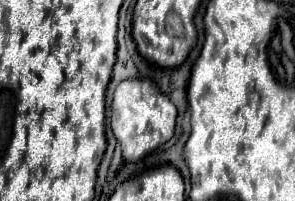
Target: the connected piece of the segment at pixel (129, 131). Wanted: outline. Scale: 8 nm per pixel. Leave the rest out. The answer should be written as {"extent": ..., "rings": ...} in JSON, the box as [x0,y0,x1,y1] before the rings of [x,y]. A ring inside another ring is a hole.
{"extent":[111,78,177,162],"rings":[[[135,78],[121,82],[115,90],[111,112],[113,112],[111,116],[113,134],[121,144],[125,162],[139,162],[173,136],[177,108],[165,94],[161,94],[161,90],[151,80]]]}

